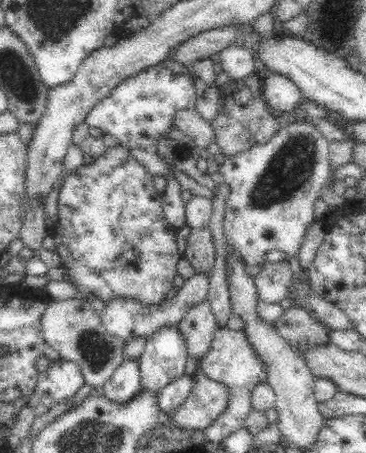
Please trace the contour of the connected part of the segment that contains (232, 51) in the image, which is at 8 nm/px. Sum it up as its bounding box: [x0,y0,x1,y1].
[219,44,261,79]

